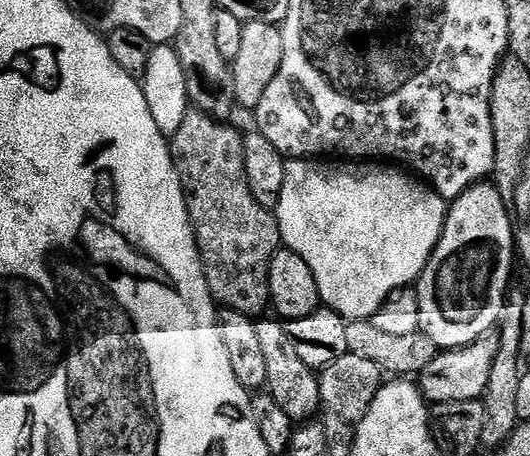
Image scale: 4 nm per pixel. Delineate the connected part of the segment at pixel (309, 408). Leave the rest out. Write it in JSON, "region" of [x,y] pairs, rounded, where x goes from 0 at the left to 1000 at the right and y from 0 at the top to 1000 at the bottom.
{"region":[[[500,695],[485,708],[489,750],[494,754],[496,783],[504,789],[504,864],[517,875],[528,897],[542,906],[542,914],[555,930],[568,932],[589,921],[606,899],[602,871],[602,822],[589,805],[581,805],[557,768],[557,748],[542,730],[538,708],[521,697]]]}

